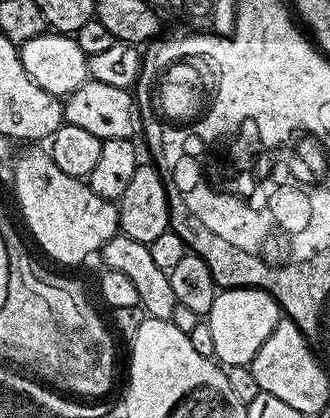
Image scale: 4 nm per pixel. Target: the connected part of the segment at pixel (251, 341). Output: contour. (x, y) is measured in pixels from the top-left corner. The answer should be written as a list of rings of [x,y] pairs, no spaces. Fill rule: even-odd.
[[[227,288],[219,291],[208,314],[217,363],[223,366],[249,366],[256,358],[256,350],[260,350],[260,346],[268,342],[268,334],[276,330],[279,319],[278,304],[263,288]]]

